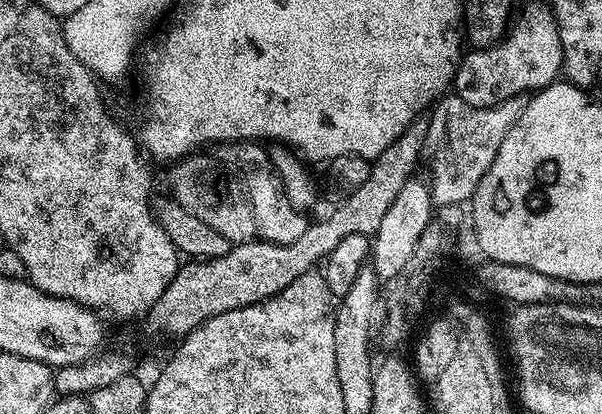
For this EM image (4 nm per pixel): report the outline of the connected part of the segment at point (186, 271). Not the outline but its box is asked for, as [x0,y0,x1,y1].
[53,120,429,396]

